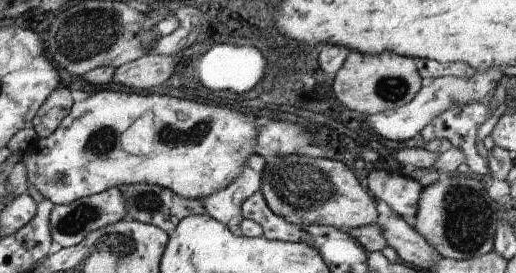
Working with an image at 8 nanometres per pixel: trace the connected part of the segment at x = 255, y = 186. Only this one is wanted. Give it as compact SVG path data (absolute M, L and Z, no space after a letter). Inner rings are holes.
M260 154L251 155L242 175L229 188L203 199L206 214L231 228L236 235L241 235L242 222L246 219L243 214L244 204L261 190L266 163L267 159Z

